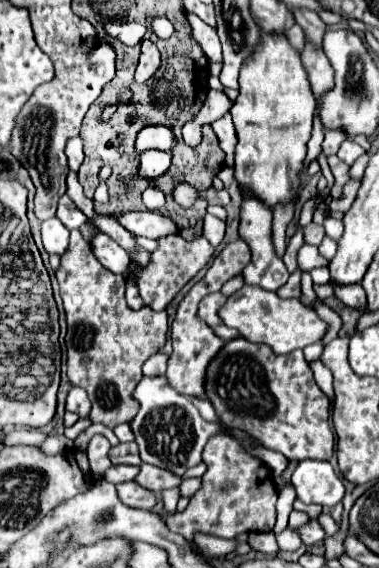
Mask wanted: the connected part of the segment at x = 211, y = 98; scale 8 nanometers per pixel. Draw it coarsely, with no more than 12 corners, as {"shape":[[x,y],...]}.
{"shape":[[211,89],[199,115],[205,123],[217,121],[233,107],[233,101]]}

